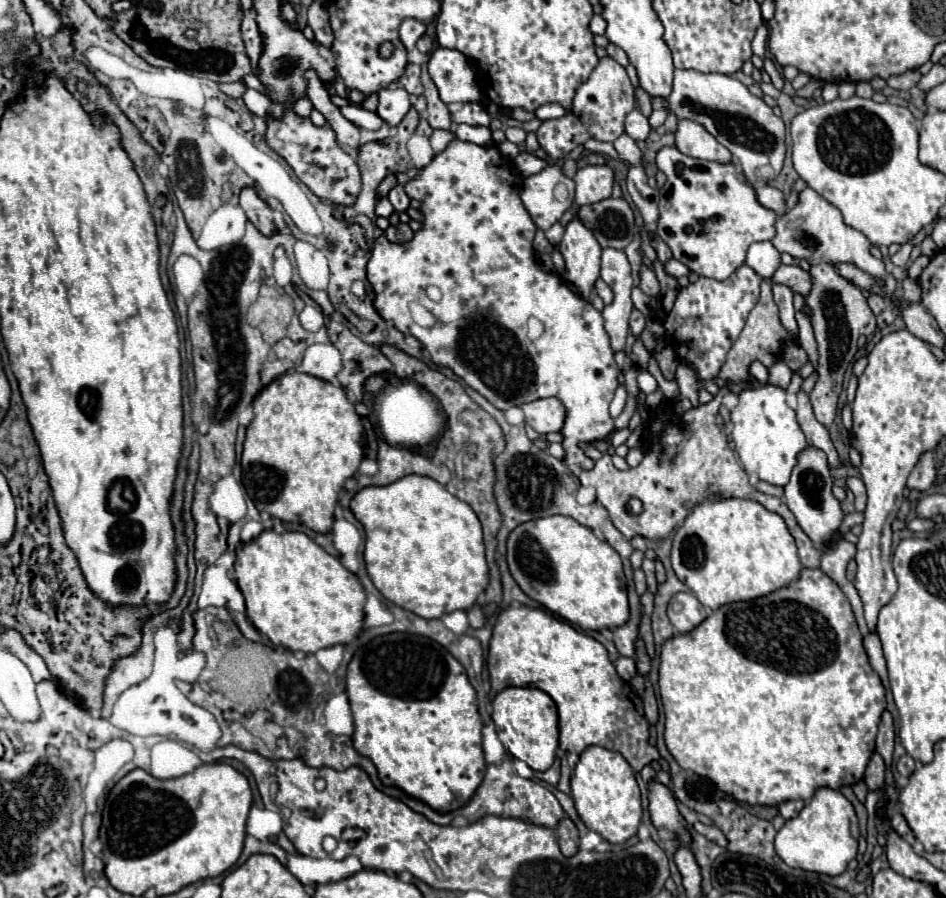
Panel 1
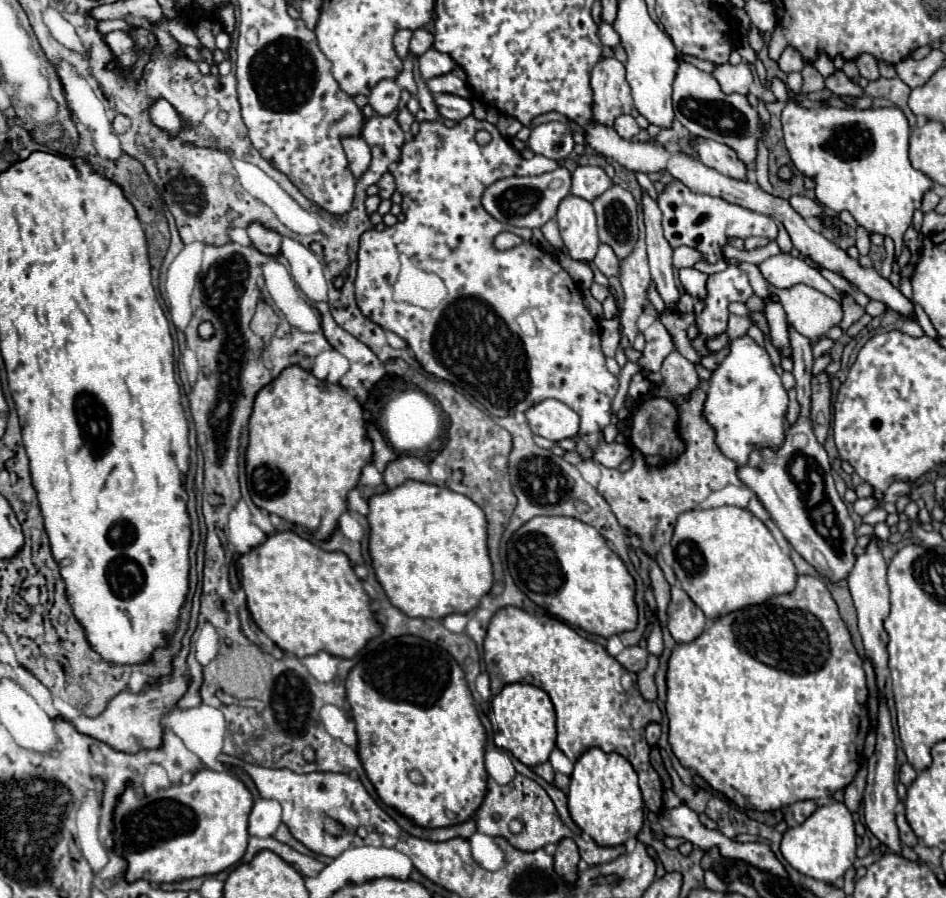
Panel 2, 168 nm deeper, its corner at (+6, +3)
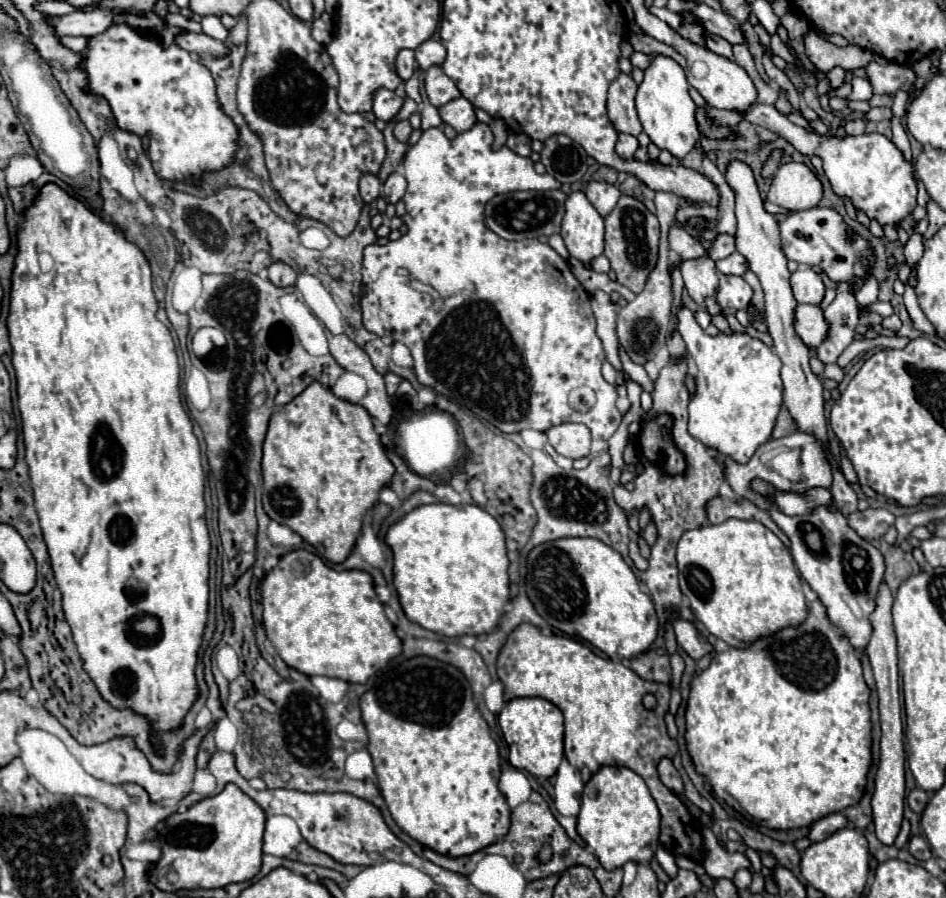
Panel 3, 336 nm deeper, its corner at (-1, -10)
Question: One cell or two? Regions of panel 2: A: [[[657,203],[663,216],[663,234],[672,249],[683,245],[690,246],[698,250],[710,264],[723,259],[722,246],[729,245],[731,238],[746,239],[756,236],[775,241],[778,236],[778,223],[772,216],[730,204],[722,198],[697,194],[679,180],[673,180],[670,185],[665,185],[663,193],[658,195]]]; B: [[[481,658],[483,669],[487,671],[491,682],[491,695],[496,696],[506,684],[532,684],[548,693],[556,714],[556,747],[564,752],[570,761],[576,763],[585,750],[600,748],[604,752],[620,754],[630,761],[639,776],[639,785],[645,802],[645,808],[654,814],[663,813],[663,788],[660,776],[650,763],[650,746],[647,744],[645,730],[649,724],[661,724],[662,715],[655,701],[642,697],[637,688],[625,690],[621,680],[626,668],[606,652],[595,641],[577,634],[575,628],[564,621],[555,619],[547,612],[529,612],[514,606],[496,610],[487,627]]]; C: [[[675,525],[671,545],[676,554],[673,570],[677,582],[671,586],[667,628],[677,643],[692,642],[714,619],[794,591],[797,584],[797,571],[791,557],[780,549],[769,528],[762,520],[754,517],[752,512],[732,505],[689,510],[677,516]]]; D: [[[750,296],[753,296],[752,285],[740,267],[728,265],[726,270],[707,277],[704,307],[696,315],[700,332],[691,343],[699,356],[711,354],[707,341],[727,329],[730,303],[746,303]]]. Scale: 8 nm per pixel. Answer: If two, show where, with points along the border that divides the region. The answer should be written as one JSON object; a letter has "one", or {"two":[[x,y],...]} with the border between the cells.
{"A":"one","B":"one","C":{"two":[[678,582],[679,586],[703,613],[708,622]]},"D":"one"}

